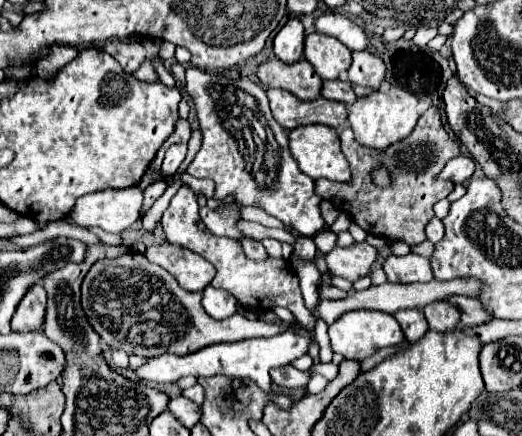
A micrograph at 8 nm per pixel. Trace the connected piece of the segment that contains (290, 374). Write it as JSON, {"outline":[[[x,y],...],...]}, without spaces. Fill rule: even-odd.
{"outline":[[[291,364],[271,369],[272,381],[281,387],[298,388],[306,386],[310,379],[310,372],[300,371]]]}

